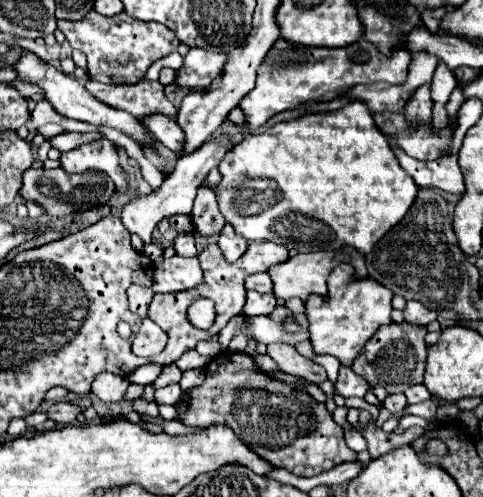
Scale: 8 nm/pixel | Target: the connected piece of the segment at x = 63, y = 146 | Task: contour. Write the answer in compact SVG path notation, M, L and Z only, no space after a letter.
M64 132L64 134L58 134L54 138L50 138L50 146L60 150L60 152L66 152L66 150L72 150L84 142L92 142L92 140L100 140L102 134L98 132L88 132L88 134L78 134L78 132Z

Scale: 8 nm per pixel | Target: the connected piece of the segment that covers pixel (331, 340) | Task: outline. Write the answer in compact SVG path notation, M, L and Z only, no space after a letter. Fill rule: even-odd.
M350 264L336 266L328 276L328 296L310 296L306 302L306 316L310 322L310 342L316 354L336 356L342 364L352 366L354 356L362 352L366 340L374 336L380 326L392 322L392 298L388 288L382 288L372 278L356 276Z

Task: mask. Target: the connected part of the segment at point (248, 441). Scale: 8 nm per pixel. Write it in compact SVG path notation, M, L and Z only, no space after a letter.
M224 352L208 362L204 384L190 390L190 410L182 416L182 424L200 428L224 424L232 428L252 452L296 476L316 476L338 464L356 460L356 452L344 442L342 426L334 422L324 402L304 392L282 394L270 392L254 382L250 384L248 358L244 356L244 352Z

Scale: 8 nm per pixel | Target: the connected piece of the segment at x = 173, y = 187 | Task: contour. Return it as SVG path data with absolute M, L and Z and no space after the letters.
M220 134L218 138L210 138L206 144L202 144L202 148L194 150L190 156L180 158L176 162L176 168L170 172L170 176L164 180L158 192L152 192L144 198L136 198L130 204L126 204L121 214L122 224L126 226L126 230L130 234L138 234L143 242L148 244L152 241L152 230L160 220L168 219L172 214L190 214L198 186L206 180L208 172L222 162L222 156L226 156L226 152L234 146L236 142L230 134Z

